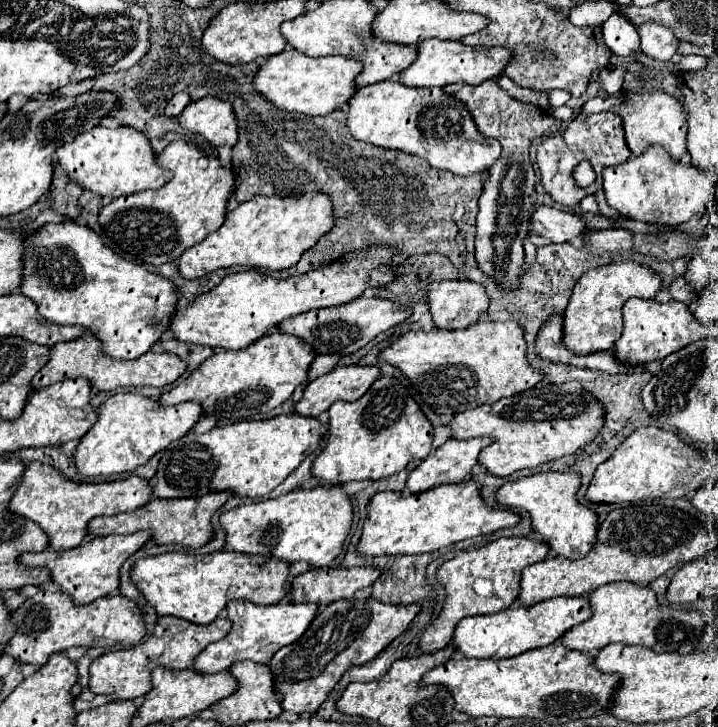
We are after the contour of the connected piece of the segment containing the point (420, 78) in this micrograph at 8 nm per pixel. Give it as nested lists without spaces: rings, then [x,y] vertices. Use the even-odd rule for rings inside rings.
[[[424,40],[418,46],[418,60],[406,68],[400,74],[400,82],[406,86],[414,86],[414,88],[430,88],[430,86],[448,86],[454,82],[464,82],[464,84],[482,84],[484,80],[490,78],[498,78],[504,74],[504,68],[510,64],[512,60],[512,52],[510,48],[484,48],[484,46],[464,46],[462,42],[454,40]]]

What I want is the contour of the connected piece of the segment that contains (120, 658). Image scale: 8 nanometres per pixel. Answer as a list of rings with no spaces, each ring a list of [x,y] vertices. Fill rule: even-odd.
[[[176,616],[158,618],[156,632],[142,644],[136,644],[126,650],[108,652],[96,658],[90,666],[90,690],[94,694],[116,694],[120,700],[136,700],[150,692],[152,688],[152,670],[158,666],[172,668],[192,668],[194,658],[210,644],[220,640],[230,632],[232,624],[226,616],[216,618],[208,626],[198,626],[194,622],[184,622]]]

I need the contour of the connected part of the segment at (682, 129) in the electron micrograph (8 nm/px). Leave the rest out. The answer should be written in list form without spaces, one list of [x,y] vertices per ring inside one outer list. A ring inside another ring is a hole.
[[[664,90],[634,92],[628,94],[616,108],[616,114],[622,118],[623,130],[626,130],[626,142],[634,156],[640,156],[648,144],[662,144],[672,158],[680,160],[686,154],[686,132],[688,132],[688,112],[686,108]]]

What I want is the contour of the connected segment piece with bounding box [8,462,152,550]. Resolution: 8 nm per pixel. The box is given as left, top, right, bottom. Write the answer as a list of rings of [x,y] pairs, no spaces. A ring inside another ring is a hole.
[[[28,462],[22,476],[22,484],[10,500],[10,510],[36,522],[50,538],[50,548],[76,548],[88,536],[88,522],[96,516],[112,516],[120,512],[134,512],[152,500],[152,486],[142,476],[128,476],[116,482],[74,482],[62,476],[62,472],[50,464]]]

